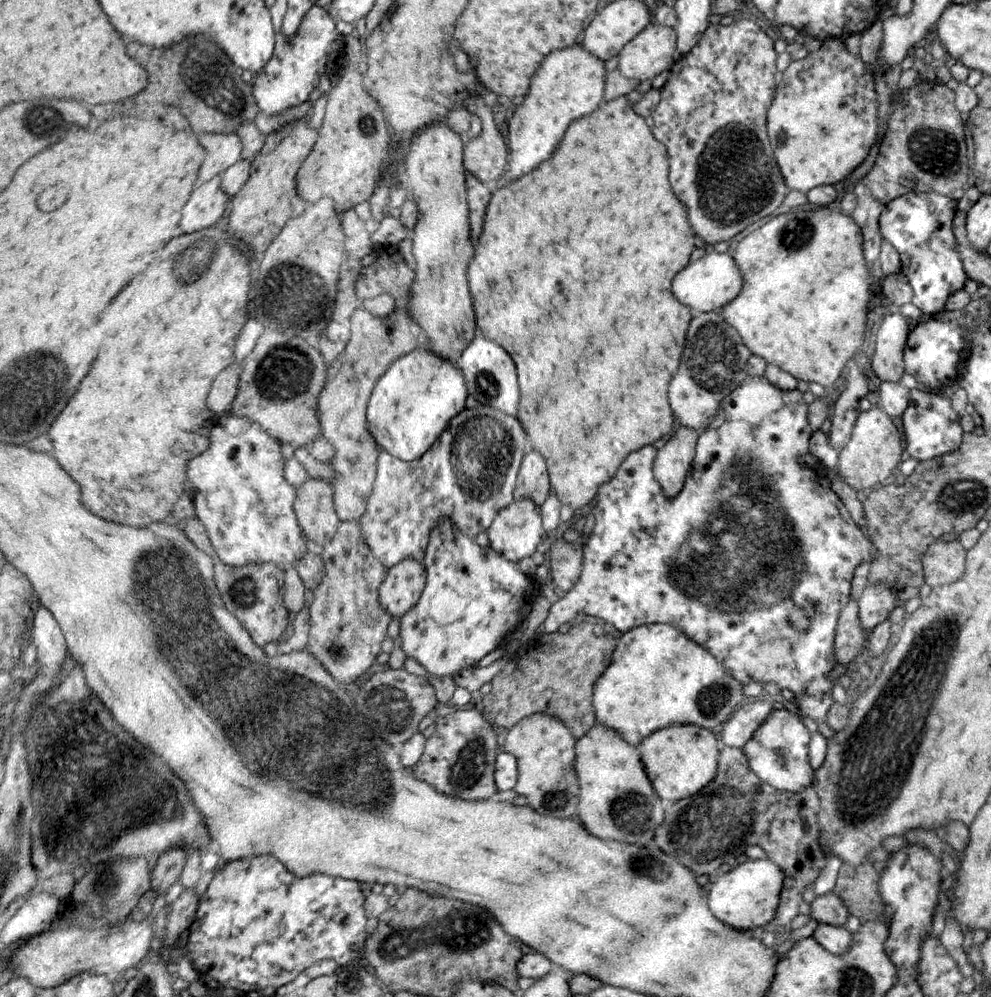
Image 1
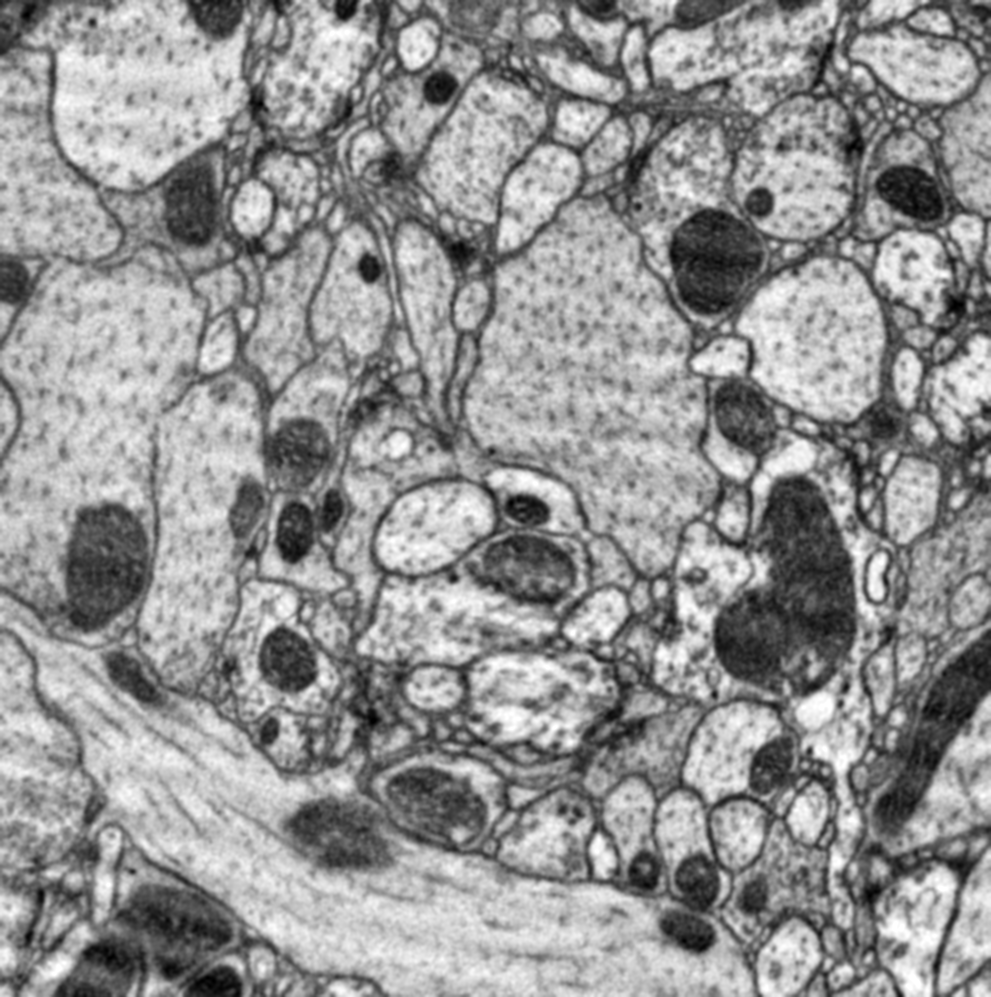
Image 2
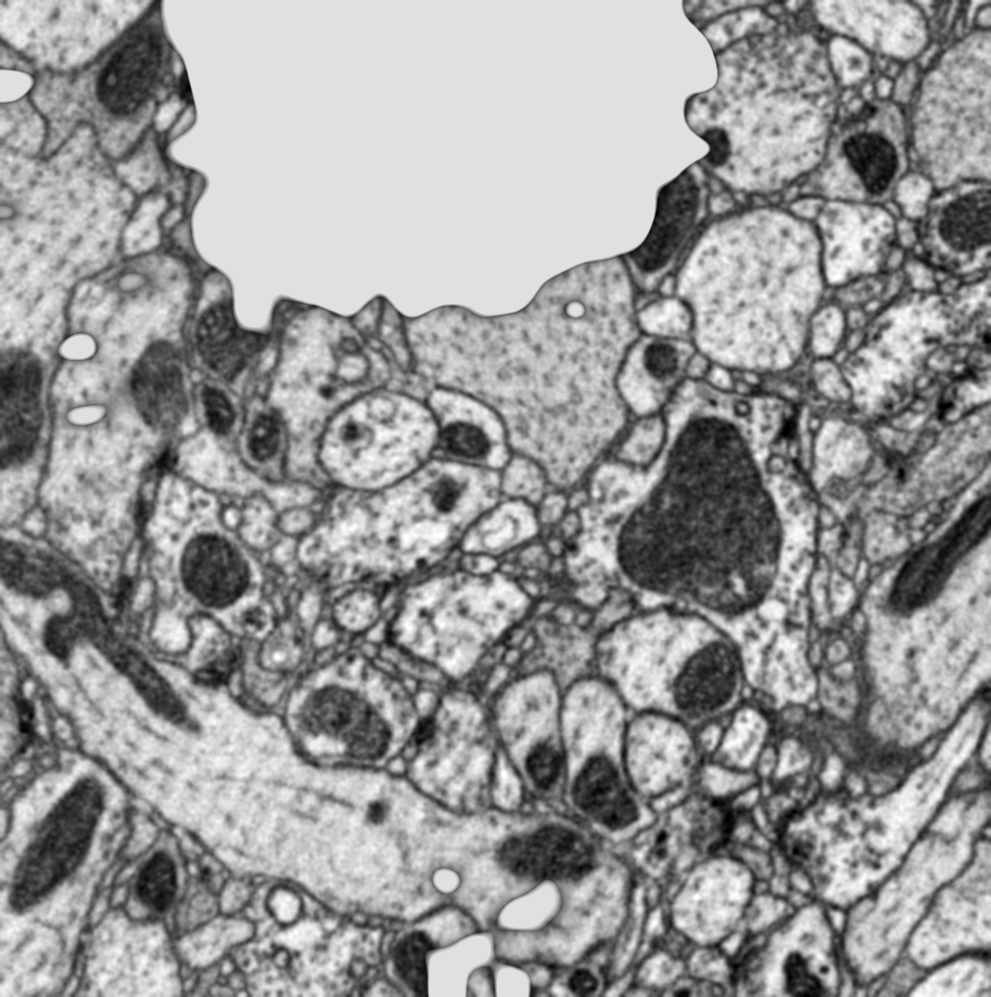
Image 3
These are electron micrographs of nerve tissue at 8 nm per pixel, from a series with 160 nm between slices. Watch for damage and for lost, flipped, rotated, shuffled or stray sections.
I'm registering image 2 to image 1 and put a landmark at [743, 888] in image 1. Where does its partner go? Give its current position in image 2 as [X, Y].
[779, 948]

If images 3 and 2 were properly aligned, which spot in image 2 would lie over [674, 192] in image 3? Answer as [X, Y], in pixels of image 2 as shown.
[734, 247]

